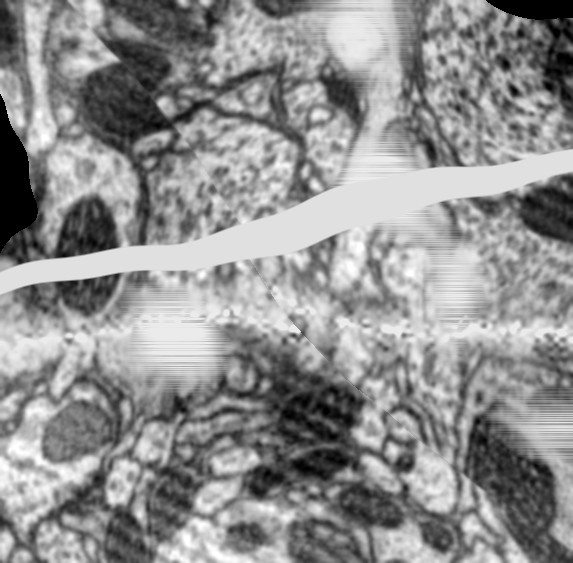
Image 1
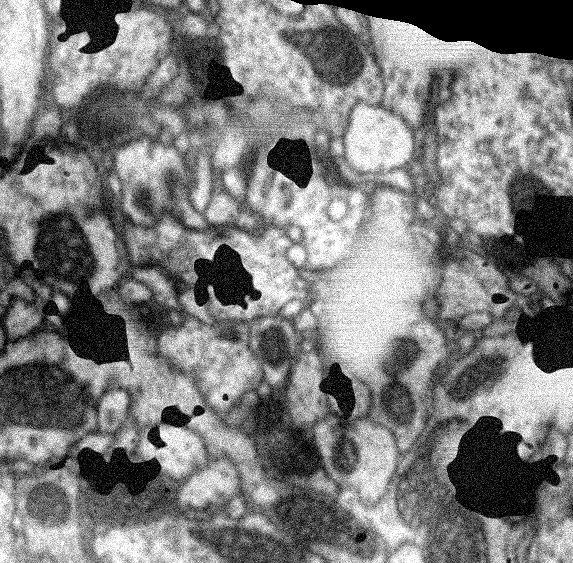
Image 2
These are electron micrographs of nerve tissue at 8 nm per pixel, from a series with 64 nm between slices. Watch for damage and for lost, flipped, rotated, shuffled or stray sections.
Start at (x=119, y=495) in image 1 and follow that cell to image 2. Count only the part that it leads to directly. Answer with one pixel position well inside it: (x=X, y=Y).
(x=95, y=444)

